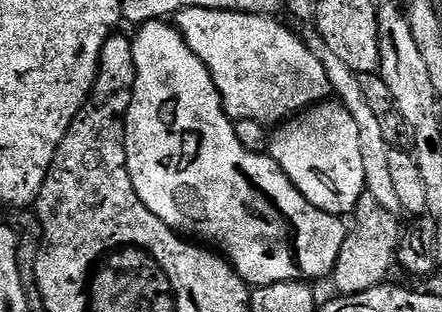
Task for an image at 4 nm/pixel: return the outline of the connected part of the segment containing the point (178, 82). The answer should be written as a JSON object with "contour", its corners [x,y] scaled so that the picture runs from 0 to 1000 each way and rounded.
{"contour":[[[389,71],[321,74],[312,99],[319,103],[299,115],[310,244],[301,276],[296,337],[287,349],[283,378],[283,474],[287,478],[287,542],[296,567],[296,593],[305,606],[305,619],[314,619],[314,644],[324,644],[324,657],[333,657],[333,670],[342,670],[342,683],[351,683],[351,696],[367,702],[373,718],[412,756],[448,753],[450,763],[466,766],[466,772],[455,769],[466,782],[484,779],[484,785],[473,785],[480,785],[507,827],[516,830],[557,910],[570,913],[575,923],[602,920],[615,907],[710,901],[708,894],[726,894],[733,881],[735,891],[751,885],[753,856],[762,846],[767,824],[767,798],[776,798],[783,718],[771,718],[778,712],[765,692],[704,657],[704,644],[695,644],[695,631],[686,631],[686,619],[676,619],[676,606],[667,606],[667,593],[645,564],[640,542],[631,542],[631,529],[609,506],[606,494],[563,487],[543,462],[534,436],[529,385],[520,381],[516,362],[509,359],[509,340],[500,330],[500,304],[482,269],[477,234],[464,218],[459,196],[450,196],[450,183],[441,183],[441,170],[432,170],[432,157],[410,122]]]}

